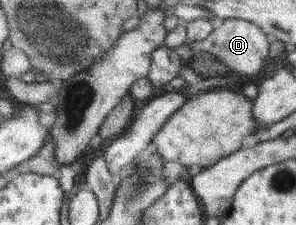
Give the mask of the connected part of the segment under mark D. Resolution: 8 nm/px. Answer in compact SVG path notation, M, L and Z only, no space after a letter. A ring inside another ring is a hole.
M223 19L216 22L213 31L207 37L199 41L189 41L188 44L194 52L205 51L215 55L221 64L233 72L251 77L266 65L270 41L270 38L251 22L244 19Z

